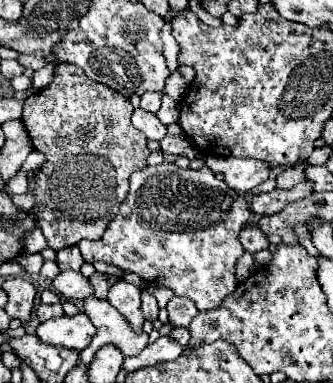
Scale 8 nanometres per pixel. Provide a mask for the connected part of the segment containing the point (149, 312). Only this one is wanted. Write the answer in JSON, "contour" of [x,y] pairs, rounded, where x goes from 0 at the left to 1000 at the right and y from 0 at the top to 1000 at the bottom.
{"contour":[[[429,757],[429,773],[423,773],[423,809],[429,809],[429,825],[435,825],[435,830],[471,836],[477,799],[471,799],[471,783],[465,783],[465,773],[459,773],[459,768],[447,768],[441,757]]]}

